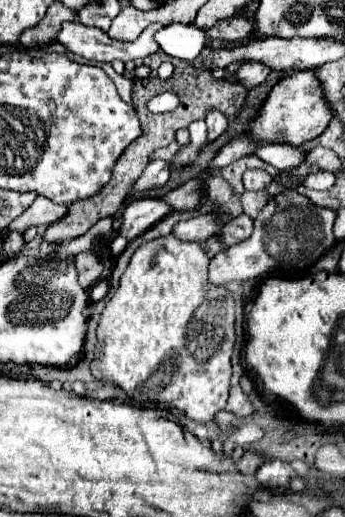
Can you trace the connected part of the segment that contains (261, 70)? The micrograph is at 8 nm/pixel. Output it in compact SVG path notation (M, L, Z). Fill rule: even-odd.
M250 61L250 63L244 63L244 65L238 69L238 79L244 83L246 89L252 89L252 87L260 85L260 83L268 77L270 71L272 71L272 69L270 69L268 65L264 65L264 63L260 63L260 61Z

